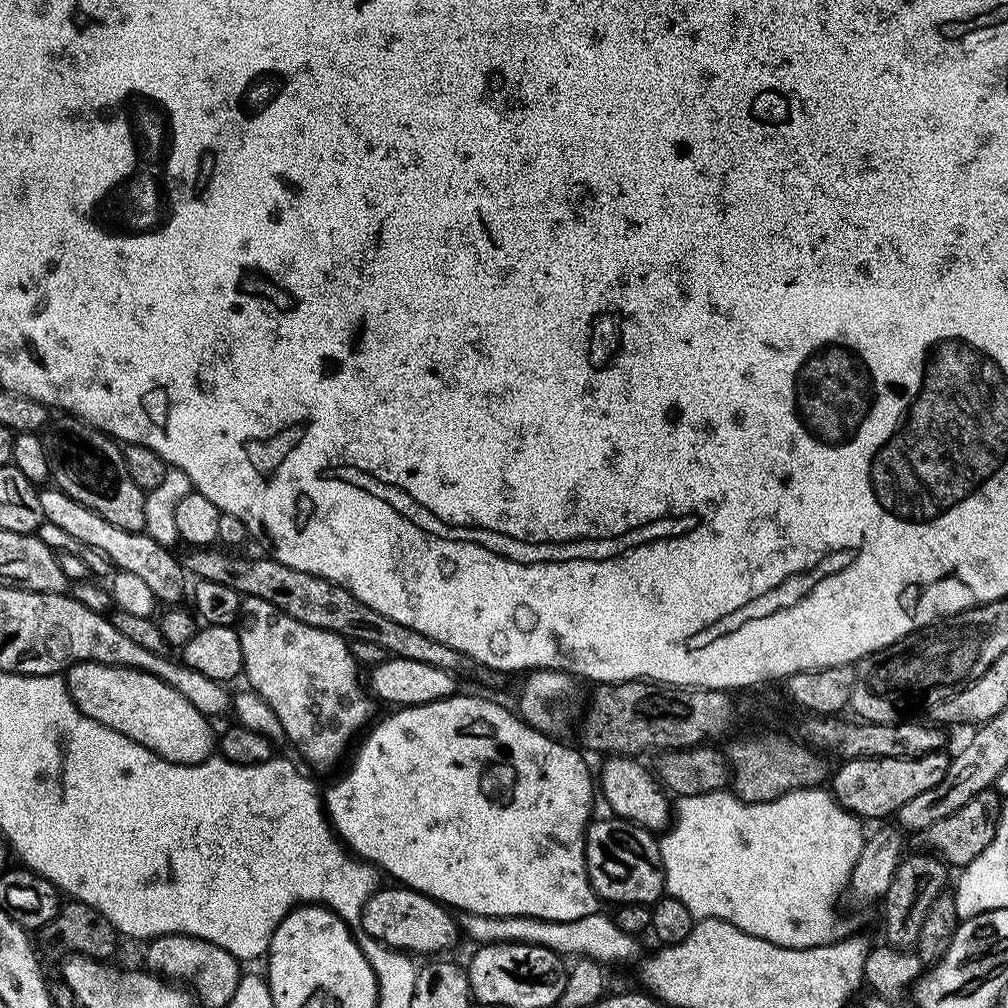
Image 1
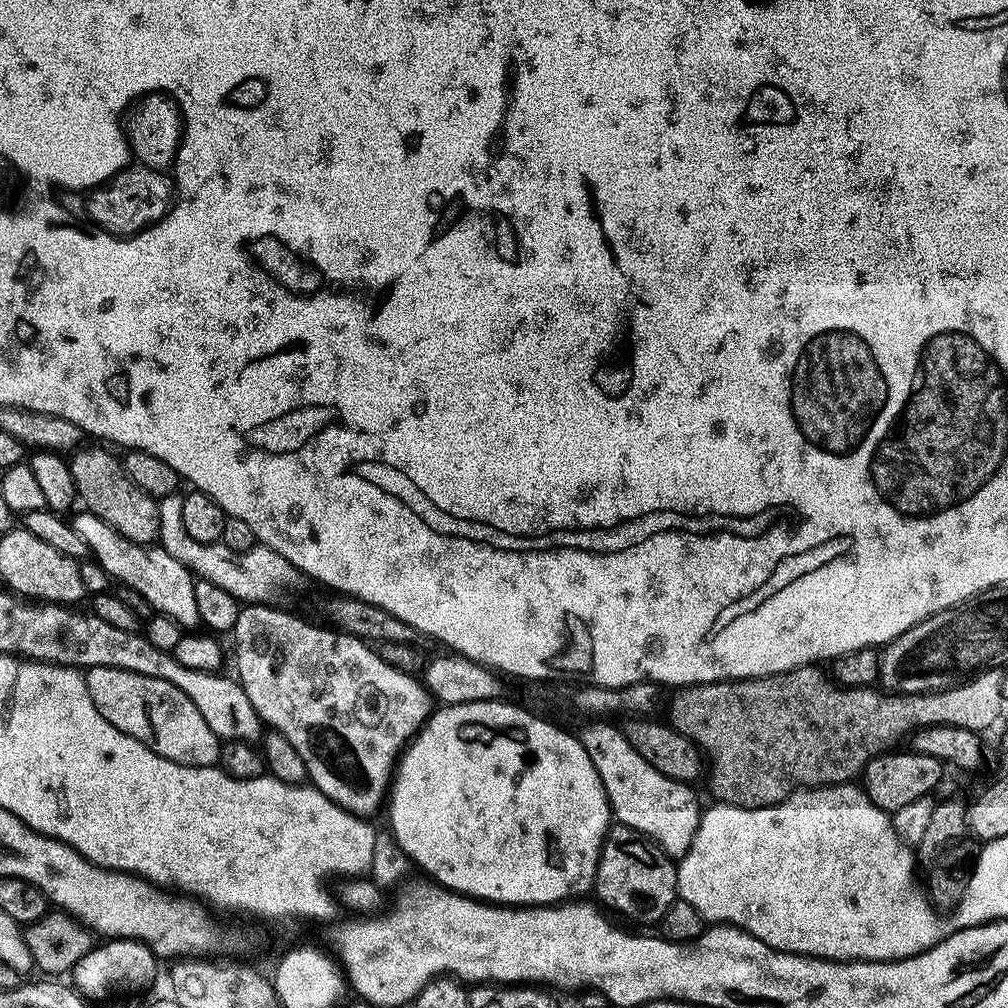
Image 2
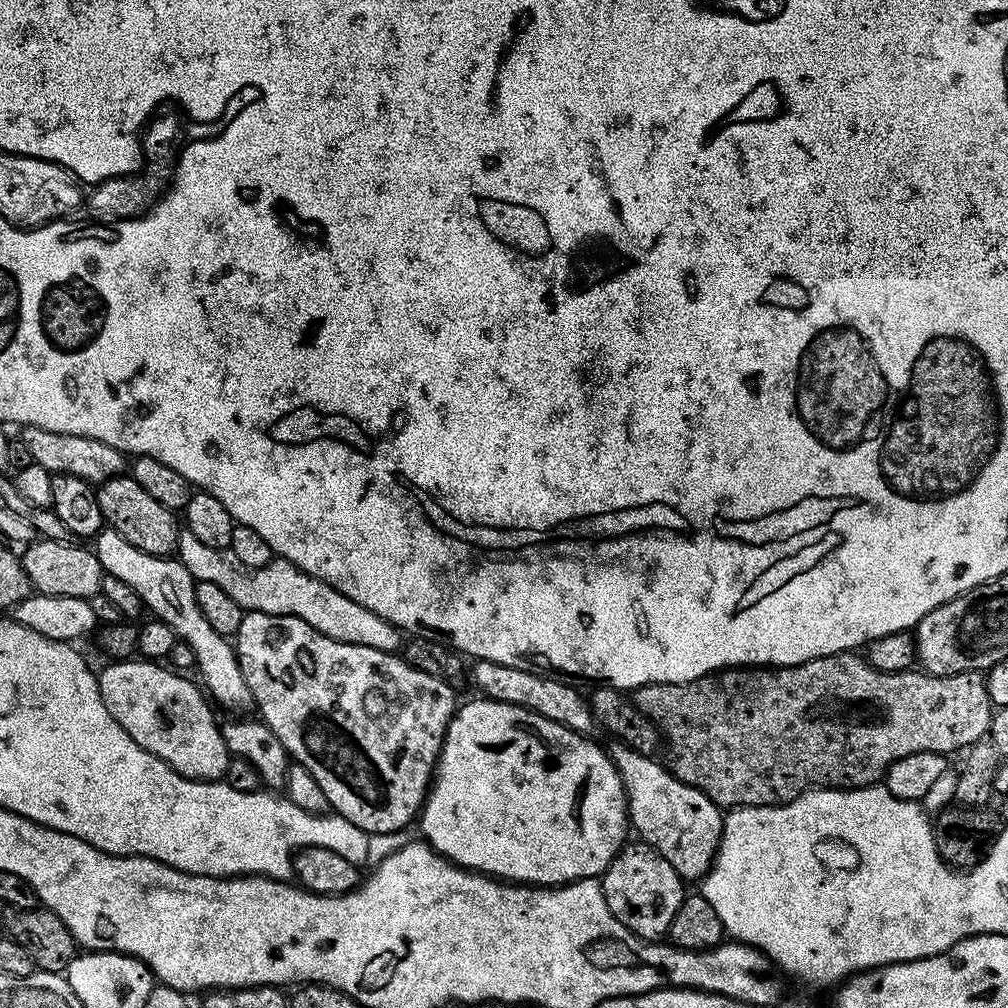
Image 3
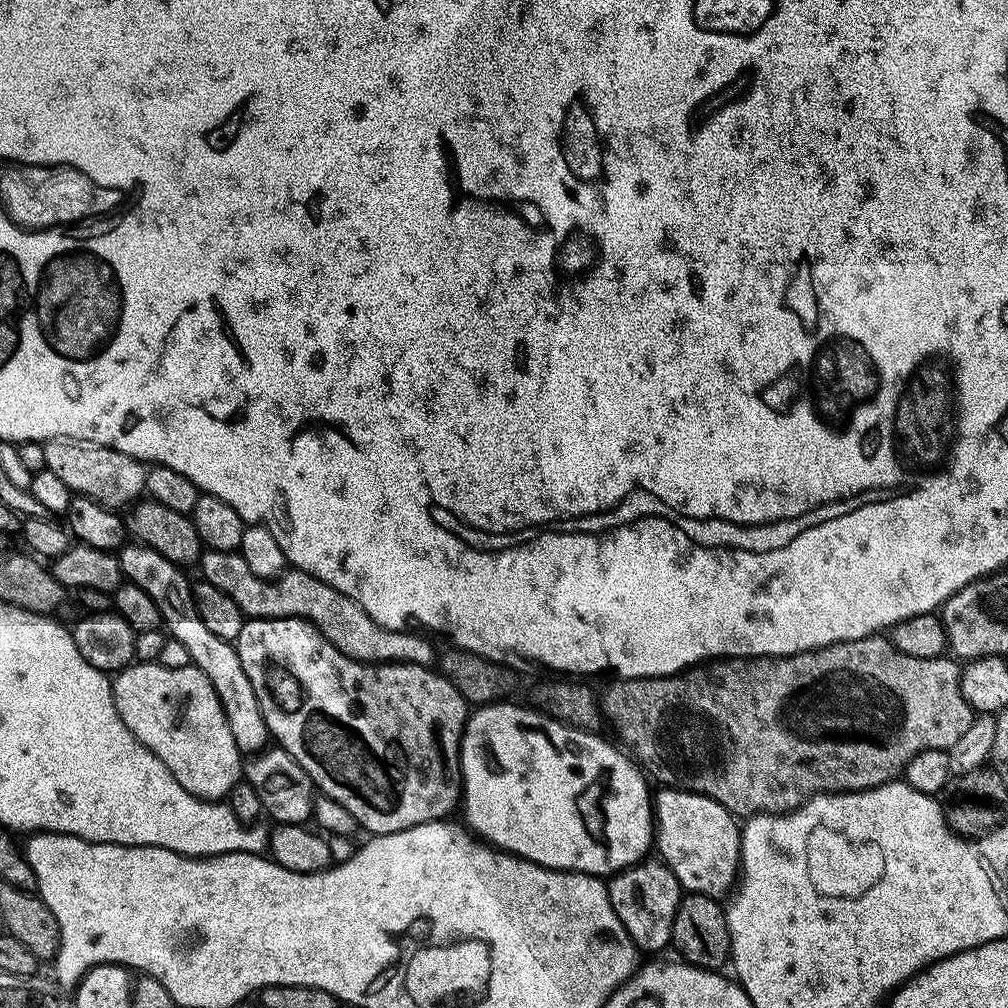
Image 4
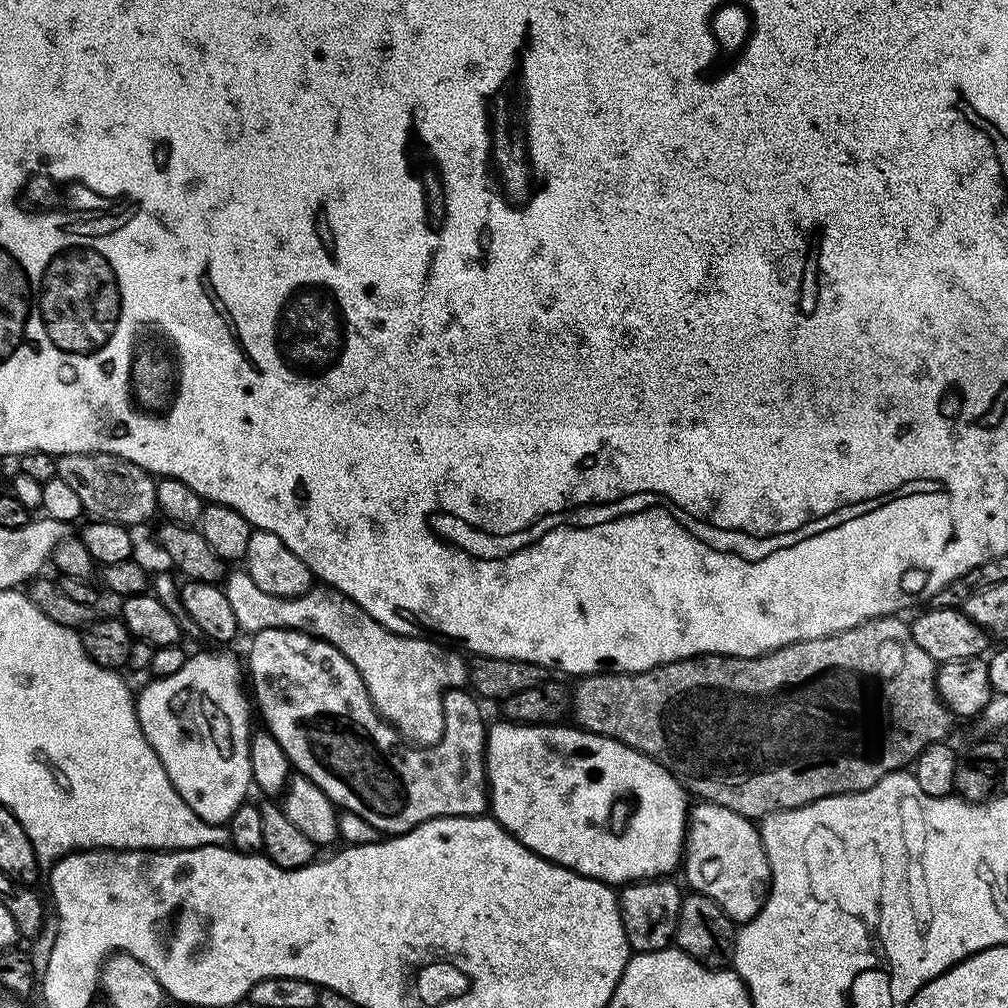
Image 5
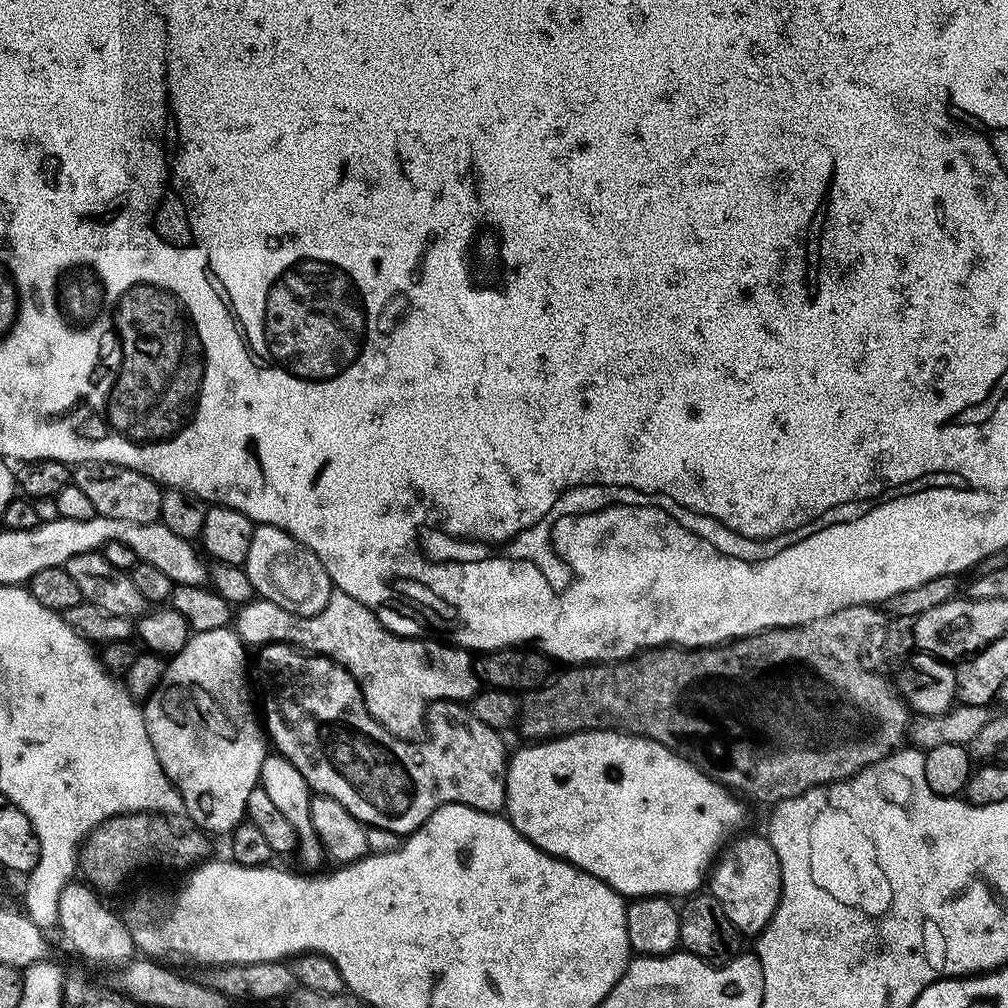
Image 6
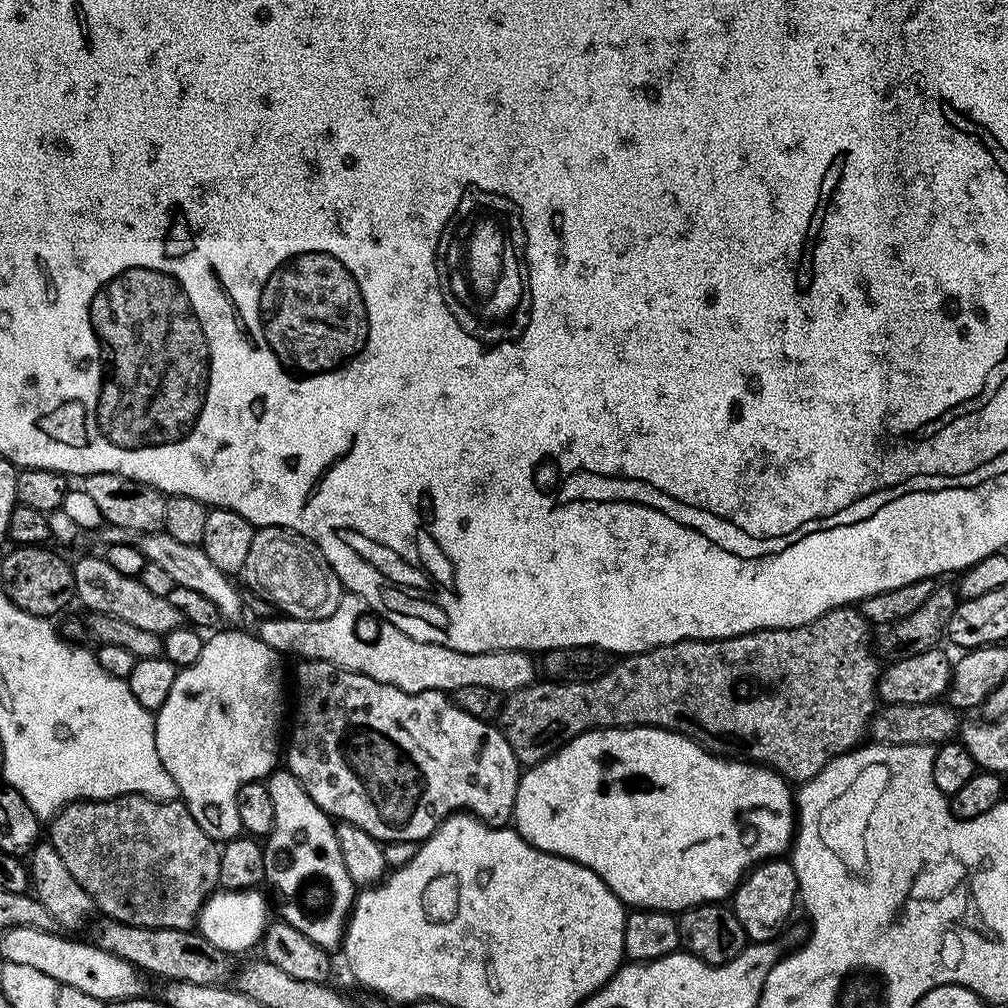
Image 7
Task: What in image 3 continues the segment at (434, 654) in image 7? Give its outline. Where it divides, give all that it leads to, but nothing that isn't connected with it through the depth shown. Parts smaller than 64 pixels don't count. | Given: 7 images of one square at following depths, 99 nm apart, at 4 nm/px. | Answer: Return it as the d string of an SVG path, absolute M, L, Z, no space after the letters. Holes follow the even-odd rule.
M187 530L181 531L175 555L178 557L180 564L186 566L186 570L190 570L193 580L215 582L223 592L230 594L230 598L234 598L234 602L238 602L238 606L242 606L245 612L297 616L302 618L302 622L314 626L314 630L318 630L326 638L334 638L338 642L346 642L354 646L370 646L371 648L377 648L383 652L391 652L393 654L401 651L401 629L395 628L388 620L378 618L378 614L366 610L366 606L358 606L358 602L346 598L346 594L334 590L334 586L330 586L326 582L306 574L301 568L294 566L288 560L273 558L270 563L261 568L247 568L242 566L242 562L238 562L238 557L232 553L231 548L206 546L203 542L198 542L198 538L194 538L194 534L190 534Z

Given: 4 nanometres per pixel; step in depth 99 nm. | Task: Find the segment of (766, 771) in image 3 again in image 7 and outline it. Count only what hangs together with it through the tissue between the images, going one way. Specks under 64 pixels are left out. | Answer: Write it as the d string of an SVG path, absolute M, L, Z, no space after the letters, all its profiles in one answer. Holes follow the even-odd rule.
M841 606L831 612L822 614L817 620L811 620L797 628L763 628L761 632L747 632L741 636L731 636L725 640L679 640L673 644L663 644L657 648L649 648L646 652L625 655L617 659L613 674L605 674L596 681L570 681L568 683L533 682L516 692L509 692L503 697L498 717L500 733L510 742L510 750L514 750L521 765L541 764L547 756L556 753L563 744L568 744L584 732L597 728L668 728L671 732L681 732L691 740L725 758L739 758L754 764L763 764L765 768L783 776L789 782L803 782L814 778L835 756L851 752L865 739L869 731L869 721L878 708L876 682L882 671L881 661L873 651L870 643L870 624L855 607Z

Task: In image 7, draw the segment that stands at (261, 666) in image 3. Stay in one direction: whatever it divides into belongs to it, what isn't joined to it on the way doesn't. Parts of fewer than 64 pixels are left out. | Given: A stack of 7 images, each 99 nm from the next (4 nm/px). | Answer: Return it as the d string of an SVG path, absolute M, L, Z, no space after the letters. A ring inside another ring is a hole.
M300 660L297 665L296 717L292 720L292 737L288 740L286 768L287 771L296 775L298 782L302 782L306 794L310 794L310 798L314 798L314 802L326 815L331 816L333 821L358 826L362 830L366 830L366 834L370 834L375 840L384 844L390 842L416 844L427 840L433 830L453 814L471 814L489 826L504 826L513 819L512 811L516 805L522 765L517 760L514 750L510 750L510 742L506 742L506 738L500 733L500 729L495 723L479 720L466 714L466 710L457 706L447 692L398 690L398 686L383 684L374 678L364 676L361 672L348 672L345 668L339 668L325 660Z

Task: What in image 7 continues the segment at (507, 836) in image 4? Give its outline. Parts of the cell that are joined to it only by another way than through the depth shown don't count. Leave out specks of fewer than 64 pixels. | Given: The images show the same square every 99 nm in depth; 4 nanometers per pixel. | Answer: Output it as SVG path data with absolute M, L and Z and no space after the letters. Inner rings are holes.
M597 728L563 744L554 755L547 756L541 764L531 765L521 775L512 815L516 831L527 844L594 870L594 874L598 874L598 878L602 878L625 905L679 914L685 908L727 901L753 868L763 861L783 857L791 849L796 831L796 814L794 792L788 788L791 788L789 781L771 768L739 758L717 756L681 732L671 732L668 728Z

